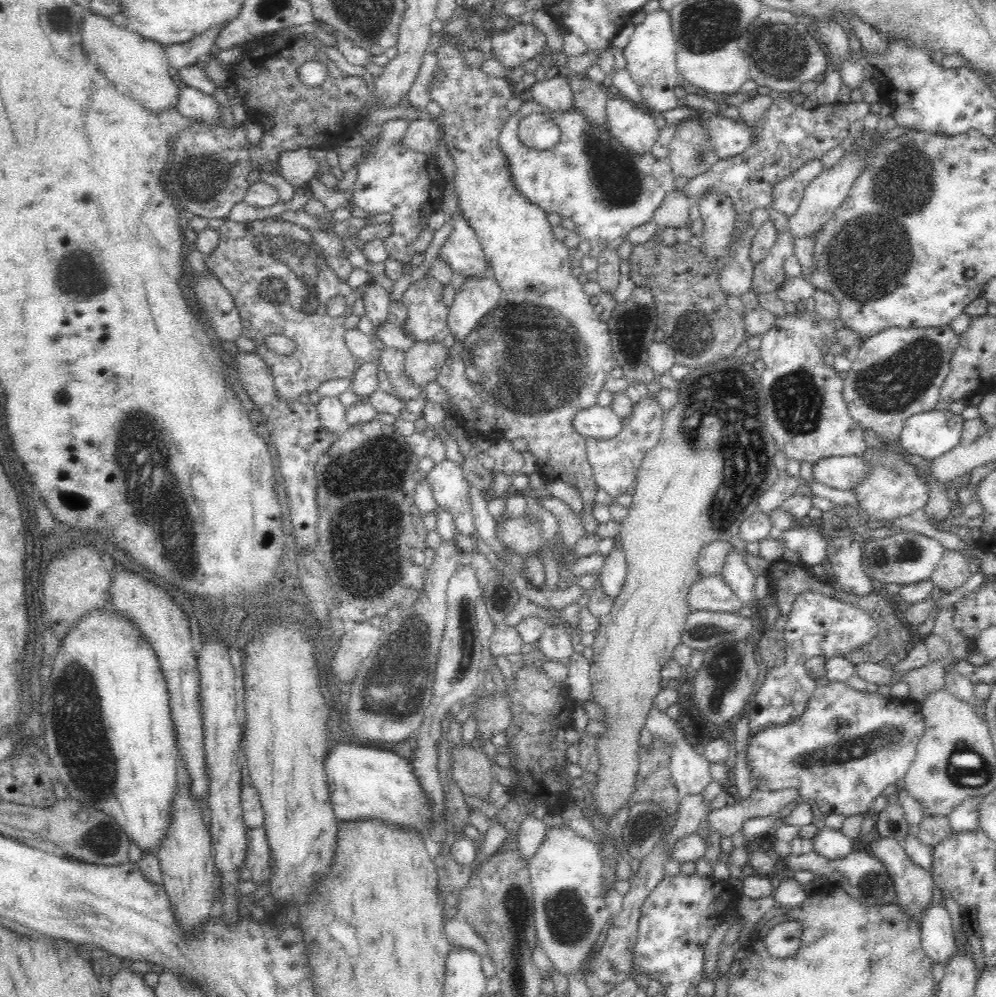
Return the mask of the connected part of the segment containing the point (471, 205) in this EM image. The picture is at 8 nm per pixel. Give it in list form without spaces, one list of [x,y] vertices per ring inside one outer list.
[[[453,42],[442,43],[436,46],[436,70],[442,70],[444,72],[443,76],[434,76],[431,78],[429,83],[429,96],[431,101],[435,102],[442,108],[442,118],[441,122],[444,128],[445,134],[445,147],[453,158],[455,169],[454,174],[454,191],[457,196],[457,202],[460,207],[460,212],[462,217],[468,221],[468,225],[474,229],[476,233],[476,238],[480,241],[481,247],[483,248],[483,253],[485,254],[486,260],[490,268],[495,273],[495,279],[498,285],[500,285],[500,291],[502,291],[501,298],[486,314],[481,318],[480,324],[476,325],[476,330],[472,330],[468,338],[466,338],[464,345],[464,354],[466,370],[465,376],[468,378],[470,383],[472,383],[475,391],[487,402],[490,406],[493,406],[495,410],[496,426],[498,426],[503,438],[512,441],[516,438],[522,438],[528,442],[529,452],[535,457],[537,462],[538,472],[540,472],[547,480],[555,481],[561,480],[566,484],[573,486],[581,494],[582,500],[584,501],[583,515],[581,516],[582,526],[585,528],[585,534],[594,534],[598,529],[598,522],[594,519],[592,515],[592,504],[594,504],[594,494],[596,494],[596,488],[599,486],[594,478],[594,473],[590,463],[588,463],[587,457],[587,444],[586,438],[581,436],[579,432],[572,429],[572,418],[575,418],[575,414],[588,406],[594,406],[596,404],[596,396],[600,392],[607,381],[610,378],[610,372],[616,365],[614,361],[614,356],[612,353],[611,337],[609,334],[609,327],[604,316],[600,316],[594,312],[592,304],[590,304],[590,297],[588,297],[583,291],[583,284],[578,281],[576,277],[570,273],[570,263],[568,263],[569,249],[564,245],[562,241],[559,241],[553,233],[553,226],[550,225],[548,221],[548,214],[543,211],[538,205],[530,202],[526,197],[523,196],[515,188],[511,178],[511,172],[509,172],[507,158],[504,157],[503,152],[501,152],[499,143],[499,134],[504,126],[505,122],[508,122],[510,113],[506,110],[507,102],[511,99],[510,97],[516,92],[514,82],[508,77],[499,78],[495,75],[490,75],[482,69],[481,66],[474,66],[473,64],[465,63],[465,51],[456,46]]]

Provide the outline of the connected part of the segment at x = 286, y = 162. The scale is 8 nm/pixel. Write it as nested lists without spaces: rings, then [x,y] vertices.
[[[302,147],[300,150],[282,150],[280,168],[281,176],[291,184],[294,190],[308,184],[307,179],[316,177],[315,172],[320,171],[316,161],[310,157],[308,147]]]

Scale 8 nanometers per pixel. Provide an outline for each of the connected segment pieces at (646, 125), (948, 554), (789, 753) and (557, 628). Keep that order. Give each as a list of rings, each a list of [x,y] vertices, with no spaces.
[[[608,98],[607,124],[611,136],[635,154],[650,153],[656,144],[660,129],[655,123],[656,114],[626,98]]]
[[[946,550],[931,574],[931,582],[941,592],[952,592],[962,587],[971,575],[969,562],[960,551]]]
[[[820,682],[806,708],[799,717],[791,721],[791,724],[788,722],[772,724],[756,732],[750,730],[745,749],[745,762],[750,772],[754,792],[796,790],[799,797],[818,807],[825,815],[835,813],[848,817],[871,814],[871,807],[876,797],[881,796],[888,786],[894,785],[898,795],[897,804],[906,812],[907,824],[913,830],[906,834],[902,846],[906,855],[931,875],[933,874],[931,865],[934,862],[934,847],[923,844],[915,833],[916,827],[926,816],[924,805],[912,797],[904,785],[904,778],[916,756],[918,743],[925,730],[925,718],[920,712],[920,705],[909,698],[882,696],[877,691],[870,693],[865,689],[857,691],[845,682]]]
[[[546,622],[536,642],[539,649],[548,658],[555,662],[563,662],[568,665],[570,654],[574,647],[570,641],[569,630],[558,624]]]

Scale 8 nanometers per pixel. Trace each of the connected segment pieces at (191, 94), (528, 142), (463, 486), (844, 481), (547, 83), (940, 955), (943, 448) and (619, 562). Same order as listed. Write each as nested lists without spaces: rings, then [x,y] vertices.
[[[187,86],[180,91],[177,111],[190,122],[204,122],[208,126],[222,125],[219,104],[214,97],[203,94],[197,88]]]
[[[532,113],[520,119],[516,133],[522,145],[536,150],[551,149],[561,137],[559,126],[542,113]]]
[[[446,457],[434,464],[432,470],[425,475],[432,487],[437,506],[452,514],[455,532],[470,538],[475,544],[471,554],[478,552],[476,545],[478,534],[469,497],[469,484],[463,477],[460,464]]]
[[[835,455],[813,464],[812,479],[830,488],[848,490],[864,481],[866,470],[866,463],[858,455]]]
[[[564,77],[536,81],[526,91],[526,98],[552,111],[568,111],[573,106],[572,91]]]
[[[932,900],[926,909],[919,924],[921,943],[934,963],[944,964],[956,950],[952,920],[942,902]]]
[[[948,409],[913,414],[902,428],[900,445],[910,455],[935,459],[962,444],[965,421]]]
[[[615,545],[606,553],[600,574],[601,588],[612,598],[620,595],[627,575],[627,558],[621,546]]]

